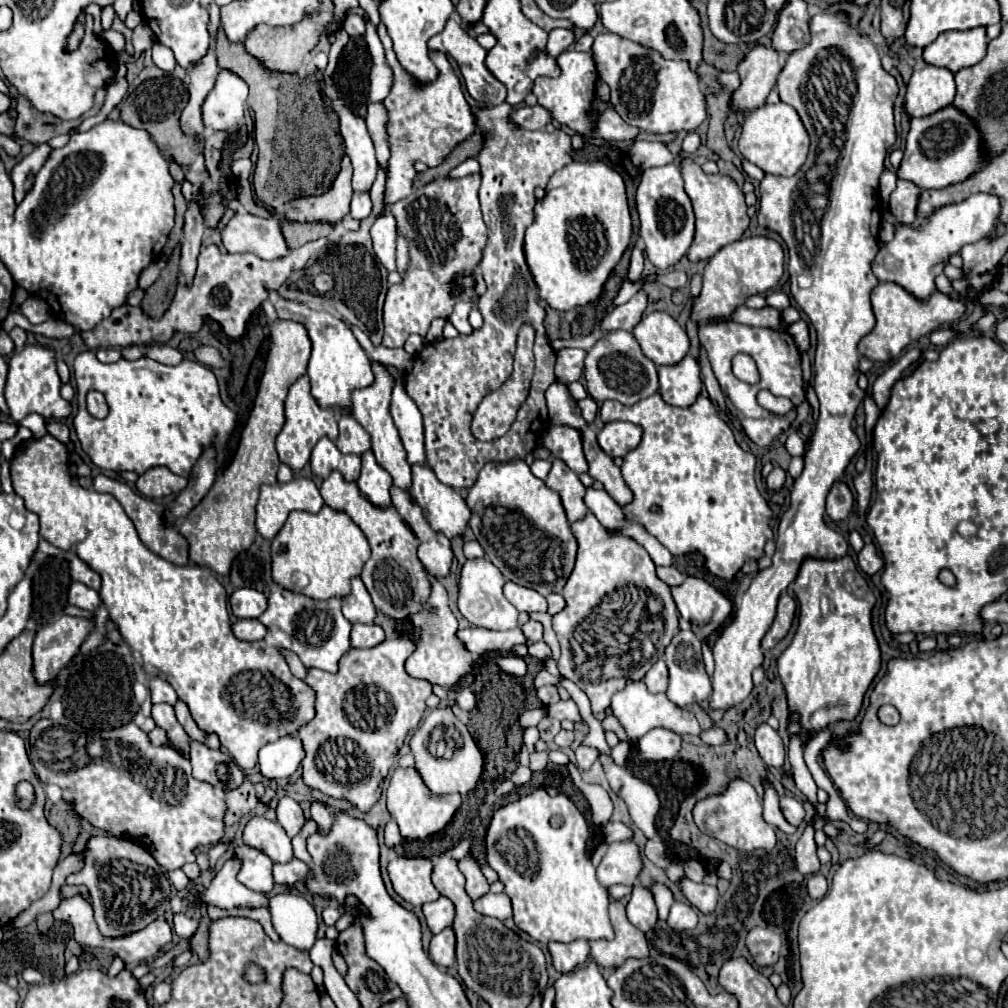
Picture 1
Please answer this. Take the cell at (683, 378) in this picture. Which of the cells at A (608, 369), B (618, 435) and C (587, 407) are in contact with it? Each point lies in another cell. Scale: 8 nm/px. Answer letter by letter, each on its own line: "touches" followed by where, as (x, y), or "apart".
A: touches (658, 379)
B: apart
C: apart

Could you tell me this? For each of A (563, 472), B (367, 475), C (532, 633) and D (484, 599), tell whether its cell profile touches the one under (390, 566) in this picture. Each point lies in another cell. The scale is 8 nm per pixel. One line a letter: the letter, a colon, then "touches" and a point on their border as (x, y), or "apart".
A: apart
B: touches (370, 500)
C: apart
D: apart

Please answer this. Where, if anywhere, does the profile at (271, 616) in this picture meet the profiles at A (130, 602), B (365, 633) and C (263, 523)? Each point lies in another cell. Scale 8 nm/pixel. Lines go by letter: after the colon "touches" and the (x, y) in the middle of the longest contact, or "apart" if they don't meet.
A: touches (271, 644)
B: touches (350, 636)
C: apart

